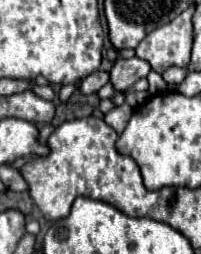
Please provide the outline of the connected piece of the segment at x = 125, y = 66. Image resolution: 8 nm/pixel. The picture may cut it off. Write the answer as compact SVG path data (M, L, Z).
M138 57L132 59L118 59L110 69L110 83L116 91L128 91L138 79L150 73L150 65Z

